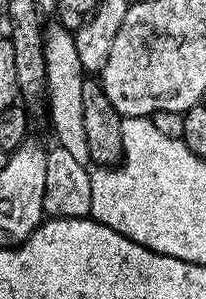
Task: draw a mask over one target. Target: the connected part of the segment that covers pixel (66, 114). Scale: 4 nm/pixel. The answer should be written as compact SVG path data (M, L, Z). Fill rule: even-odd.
M52 24L43 38L43 54L45 55L45 90L46 105L51 115L51 129L55 132L57 145L69 151L79 163L87 166L92 164L89 153L89 139L85 135L85 102L83 98L83 82L85 72L77 55L75 34L62 25Z

